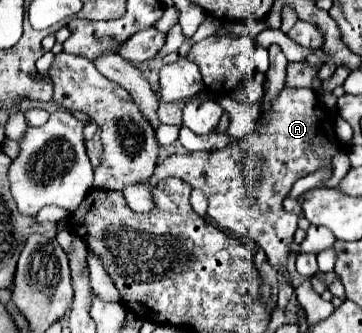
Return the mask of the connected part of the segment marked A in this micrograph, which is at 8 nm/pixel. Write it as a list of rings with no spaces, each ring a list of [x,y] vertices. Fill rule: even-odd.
[[[282,89],[278,99],[274,99],[272,103],[272,111],[264,115],[260,123],[256,123],[256,129],[246,139],[220,151],[170,155],[168,159],[158,163],[154,175],[146,183],[124,187],[124,195],[134,211],[146,213],[150,211],[150,207],[154,207],[150,189],[164,177],[178,177],[190,187],[204,191],[204,195],[208,197],[208,217],[212,217],[222,229],[256,242],[266,251],[270,265],[280,271],[280,267],[286,265],[286,259],[290,255],[288,245],[294,239],[294,231],[298,229],[298,215],[288,213],[282,207],[282,201],[300,177],[306,177],[308,173],[314,173],[322,167],[332,170],[331,159],[339,152],[341,147],[334,126],[323,111],[316,91]],[[244,149],[254,149],[266,159],[264,181],[258,189],[248,189],[244,183],[240,161]]]

